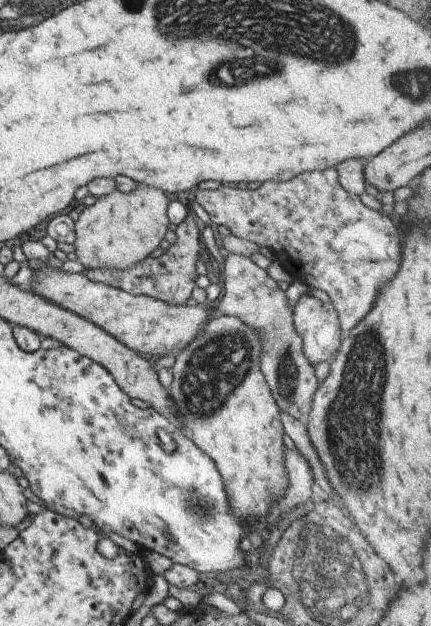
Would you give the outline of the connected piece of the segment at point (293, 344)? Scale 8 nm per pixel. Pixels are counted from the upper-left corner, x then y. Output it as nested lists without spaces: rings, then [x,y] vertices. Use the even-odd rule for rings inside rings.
[[[227,253],[223,261],[221,286],[223,296],[214,314],[233,315],[248,327],[260,332],[260,369],[278,409],[295,420],[307,416],[312,396],[318,387],[313,367],[302,353],[302,342],[293,330],[292,308],[287,304],[284,292],[263,269],[249,257]]]

